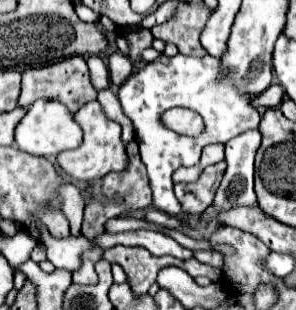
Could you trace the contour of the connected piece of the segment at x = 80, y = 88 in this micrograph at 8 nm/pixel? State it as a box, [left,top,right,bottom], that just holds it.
[19,56,97,114]

